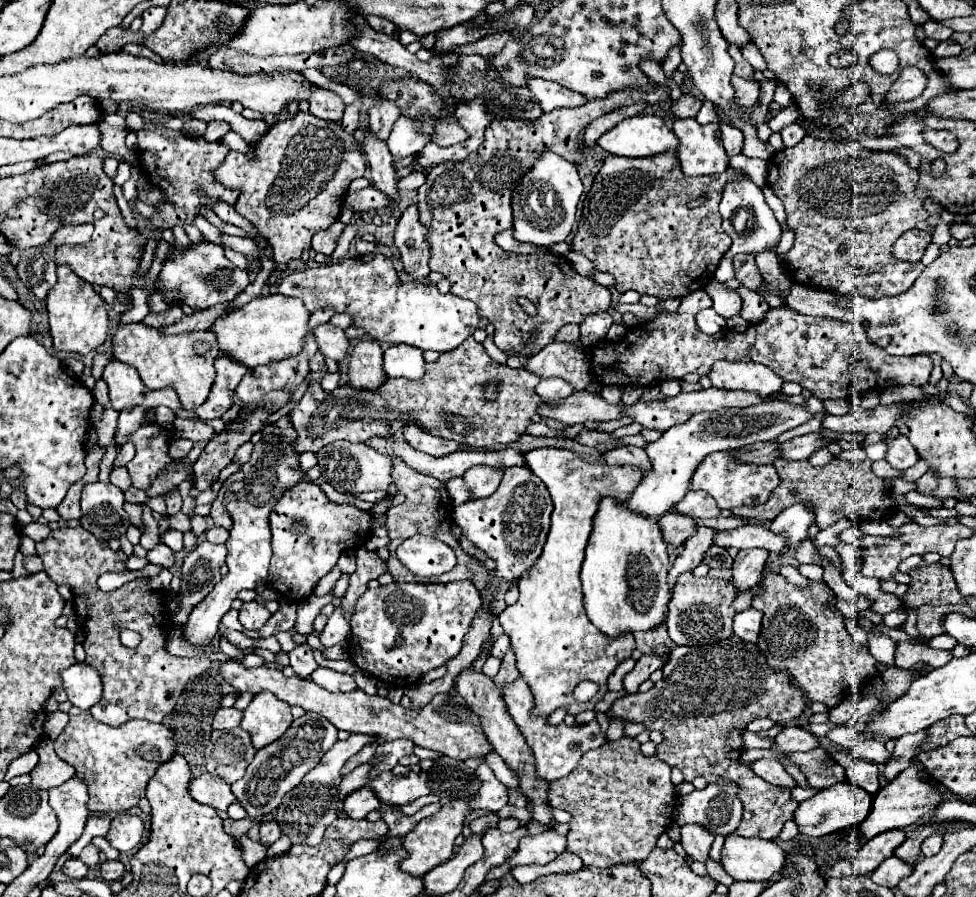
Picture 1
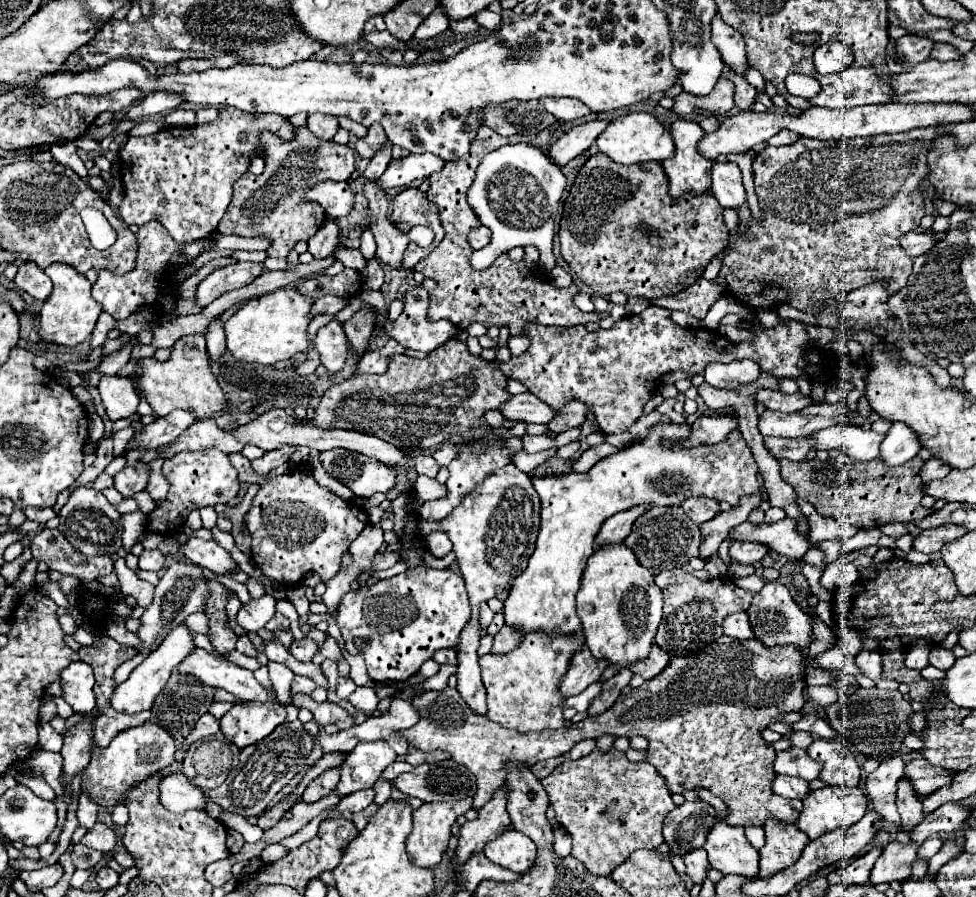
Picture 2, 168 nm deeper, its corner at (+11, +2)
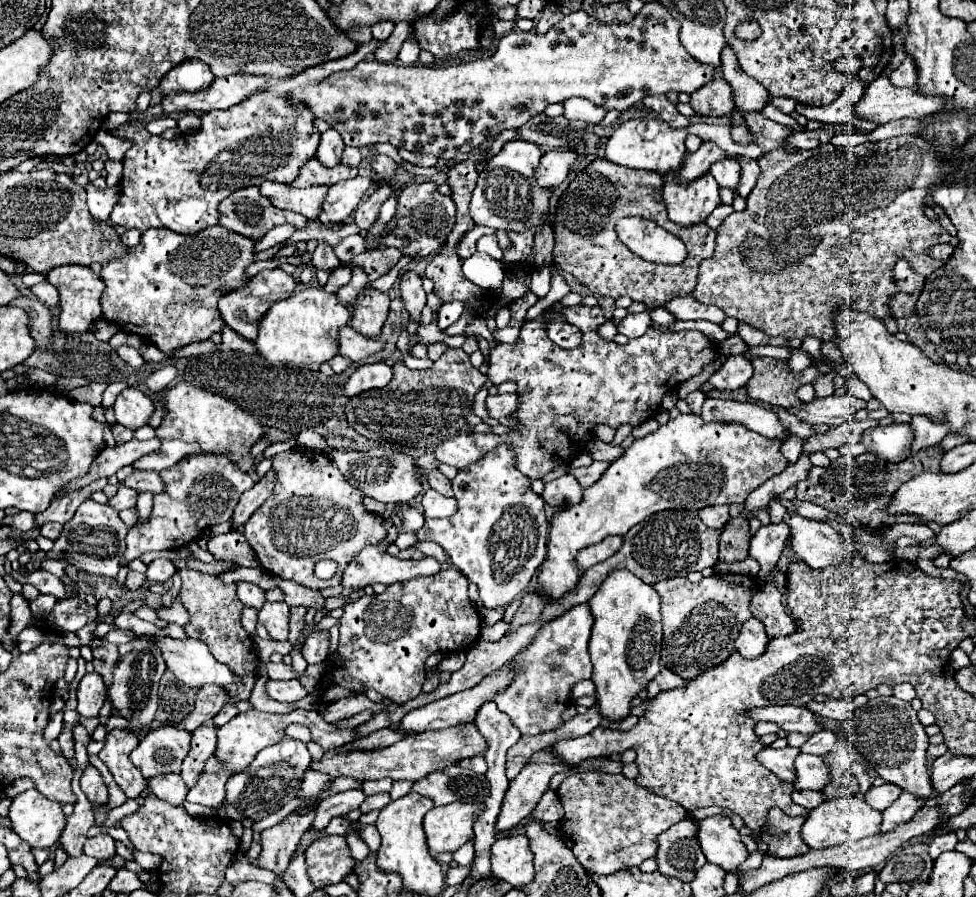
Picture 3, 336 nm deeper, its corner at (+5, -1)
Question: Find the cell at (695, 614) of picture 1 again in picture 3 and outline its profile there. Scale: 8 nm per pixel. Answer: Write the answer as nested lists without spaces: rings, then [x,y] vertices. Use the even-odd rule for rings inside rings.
[[[714,574],[708,578],[702,578],[700,584],[690,584],[688,578],[670,578],[654,584],[654,590],[662,598],[662,626],[664,626],[664,636],[662,636],[662,664],[678,674],[684,680],[694,680],[702,672],[720,666],[722,662],[728,660],[728,656],[736,650],[734,640],[738,638],[738,632],[742,624],[752,618],[752,612],[748,608],[750,598],[756,590],[758,580],[752,576],[744,574]]]

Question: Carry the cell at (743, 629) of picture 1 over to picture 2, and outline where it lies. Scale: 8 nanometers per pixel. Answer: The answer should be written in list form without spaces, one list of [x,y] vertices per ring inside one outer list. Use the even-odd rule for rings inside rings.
[[[746,611],[728,615],[728,617],[724,619],[722,627],[724,627],[724,633],[726,633],[728,637],[734,637],[734,639],[752,639],[752,637],[754,637],[752,627],[750,627],[750,623],[748,623]]]

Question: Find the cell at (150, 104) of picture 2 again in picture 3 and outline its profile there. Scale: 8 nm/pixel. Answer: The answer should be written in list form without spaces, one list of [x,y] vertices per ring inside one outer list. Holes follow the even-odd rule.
[[[230,74],[224,78],[214,78],[212,84],[202,92],[182,92],[182,94],[168,94],[162,100],[162,108],[166,114],[172,112],[212,112],[212,110],[226,110],[236,106],[238,102],[246,100],[256,90],[266,86],[268,78],[252,76],[252,74]]]

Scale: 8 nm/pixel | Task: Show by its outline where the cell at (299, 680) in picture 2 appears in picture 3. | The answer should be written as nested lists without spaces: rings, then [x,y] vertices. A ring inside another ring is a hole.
[[[268,680],[266,682],[266,694],[272,700],[278,702],[296,702],[300,698],[304,698],[308,692],[304,690],[304,686],[298,680],[286,680],[286,682],[276,682],[276,680]]]

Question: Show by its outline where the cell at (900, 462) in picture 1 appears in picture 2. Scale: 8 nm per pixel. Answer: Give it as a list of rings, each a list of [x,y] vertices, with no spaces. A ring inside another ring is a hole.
[[[892,423],[890,431],[880,443],[880,459],[886,465],[904,465],[906,461],[914,459],[918,451],[920,443],[916,443],[916,435],[912,435],[912,429],[904,427],[902,423]]]

